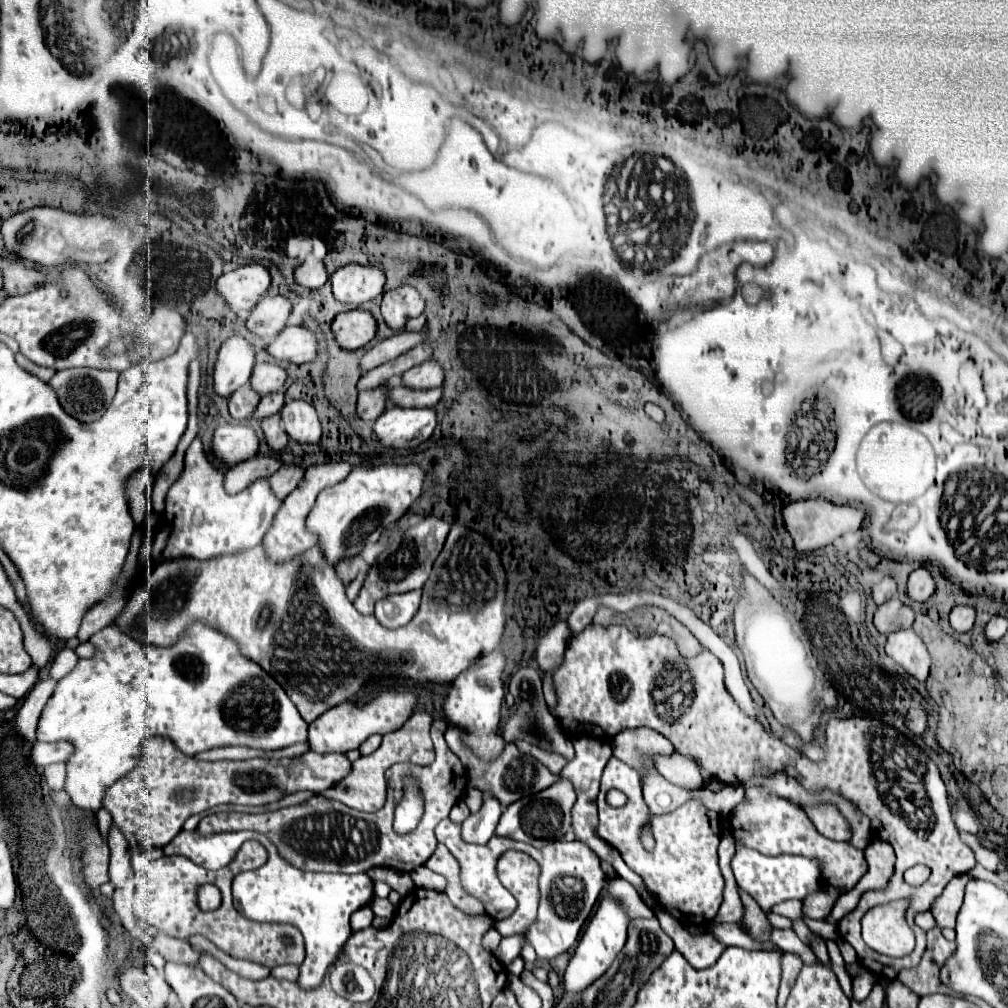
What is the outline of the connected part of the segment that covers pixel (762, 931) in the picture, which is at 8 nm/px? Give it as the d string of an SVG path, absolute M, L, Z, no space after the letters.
M739 890L741 894L741 900L743 900L743 906L745 906L745 918L743 922L751 928L753 932L753 938L757 940L767 940L767 932L771 930L767 918L765 918L765 912L759 908L759 904L743 890Z

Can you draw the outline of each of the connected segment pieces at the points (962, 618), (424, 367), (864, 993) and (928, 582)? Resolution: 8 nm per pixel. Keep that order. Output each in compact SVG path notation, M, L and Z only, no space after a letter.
M967 604L955 606L949 614L949 620L951 620L951 626L955 632L967 632L975 624L975 608L967 606Z
M427 360L425 364L419 364L403 374L403 384L409 384L411 388L435 388L441 386L445 380L445 370L435 360Z
M861 966L857 978L853 978L853 998L855 1000L865 1000L871 992L873 984L875 984L875 976L865 966Z
M917 568L911 572L907 594L917 602L925 602L935 594L935 578L927 568Z

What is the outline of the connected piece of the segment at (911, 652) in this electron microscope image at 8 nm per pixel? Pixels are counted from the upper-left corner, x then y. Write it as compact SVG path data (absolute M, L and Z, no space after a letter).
M913 628L889 634L885 652L889 658L899 662L913 678L917 678L919 682L927 680L931 668L931 656L929 650L925 648L925 642L921 640L921 636L915 634Z

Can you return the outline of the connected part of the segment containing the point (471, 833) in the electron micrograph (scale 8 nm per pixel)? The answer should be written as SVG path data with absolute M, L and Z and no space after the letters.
M483 792L481 810L471 814L463 822L463 830L461 830L463 840L471 844L487 844L489 838L495 834L495 826L499 822L501 812L503 812L501 802L495 796L489 796L487 792Z

